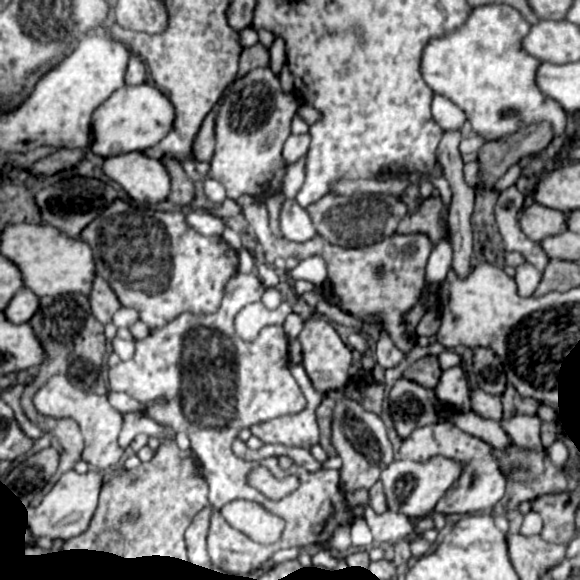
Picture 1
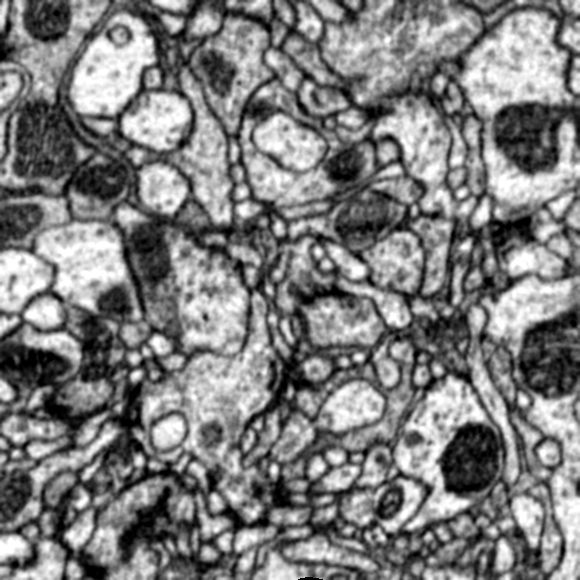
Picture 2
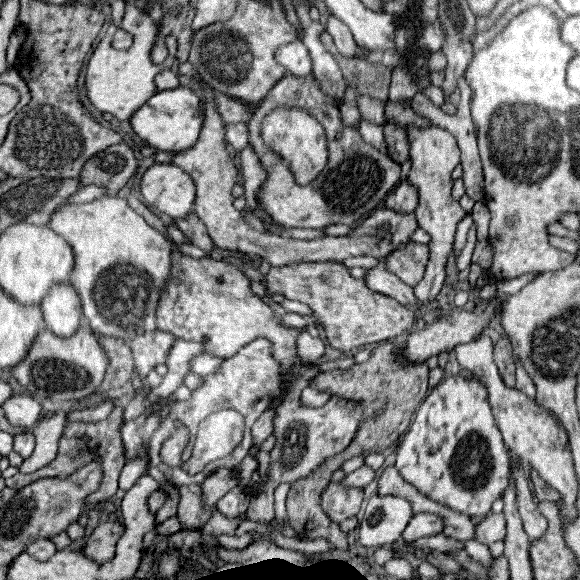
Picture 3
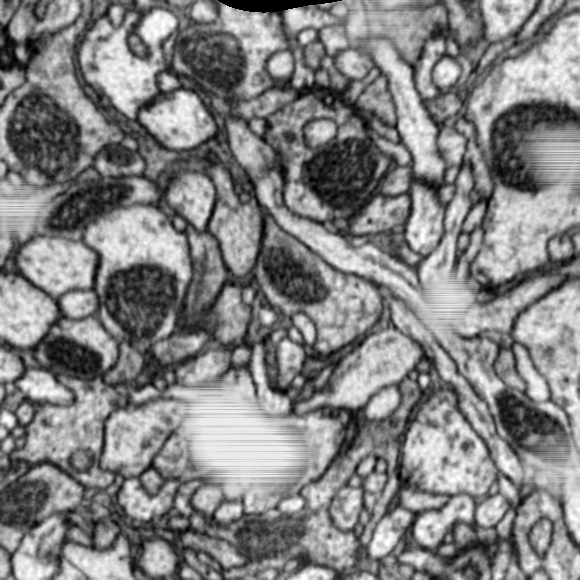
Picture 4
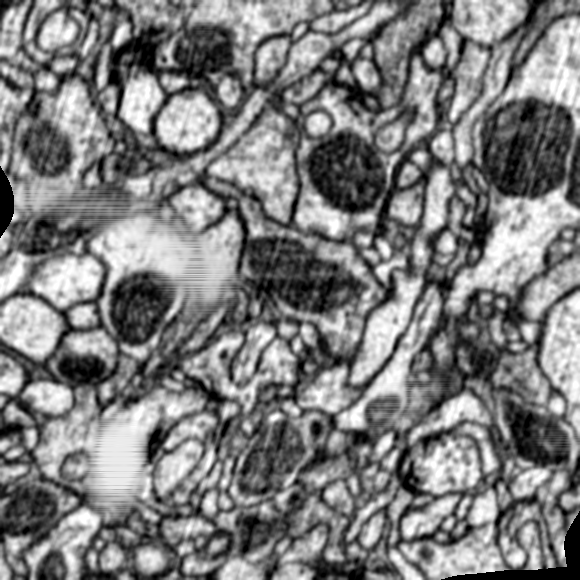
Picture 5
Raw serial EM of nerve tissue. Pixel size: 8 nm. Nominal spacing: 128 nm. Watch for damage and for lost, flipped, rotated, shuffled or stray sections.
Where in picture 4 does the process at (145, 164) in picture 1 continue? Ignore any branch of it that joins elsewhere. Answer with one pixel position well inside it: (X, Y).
(193, 195)

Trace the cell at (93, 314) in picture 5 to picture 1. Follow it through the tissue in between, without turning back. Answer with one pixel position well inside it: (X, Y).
(25, 305)

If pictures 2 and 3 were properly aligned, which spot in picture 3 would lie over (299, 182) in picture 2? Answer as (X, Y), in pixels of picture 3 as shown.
(301, 198)

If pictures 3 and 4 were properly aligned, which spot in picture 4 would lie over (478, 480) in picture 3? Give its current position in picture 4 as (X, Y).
(478, 470)

